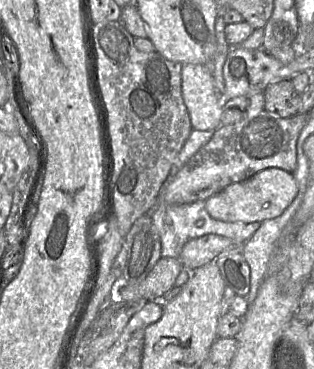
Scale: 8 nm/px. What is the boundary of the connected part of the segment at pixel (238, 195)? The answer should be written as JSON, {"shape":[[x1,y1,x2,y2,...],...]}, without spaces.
{"shape":[[280,168,264,169,253,176,232,183,205,201,206,210,215,219,225,222,263,222,280,216,293,202,298,185,293,173]]}

